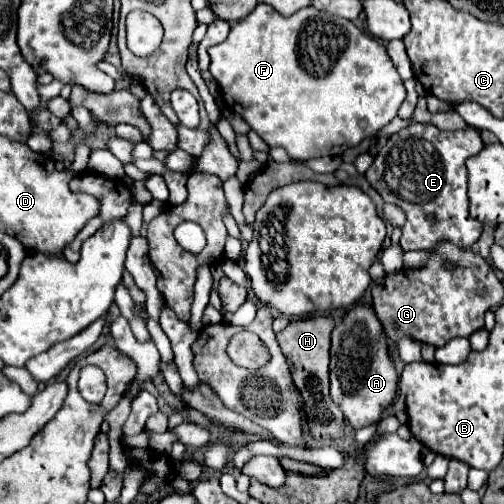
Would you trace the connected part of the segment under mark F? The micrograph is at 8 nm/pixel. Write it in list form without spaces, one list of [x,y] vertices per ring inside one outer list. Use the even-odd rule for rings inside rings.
[[[269,4],[257,8],[231,26],[225,42],[209,48],[213,78],[219,84],[227,106],[239,114],[271,148],[281,146],[291,158],[309,160],[321,156],[339,156],[345,148],[377,136],[387,126],[405,100],[403,80],[381,42],[359,30],[353,22],[307,6],[291,16],[281,16]],[[309,42],[309,50],[299,46]]]

